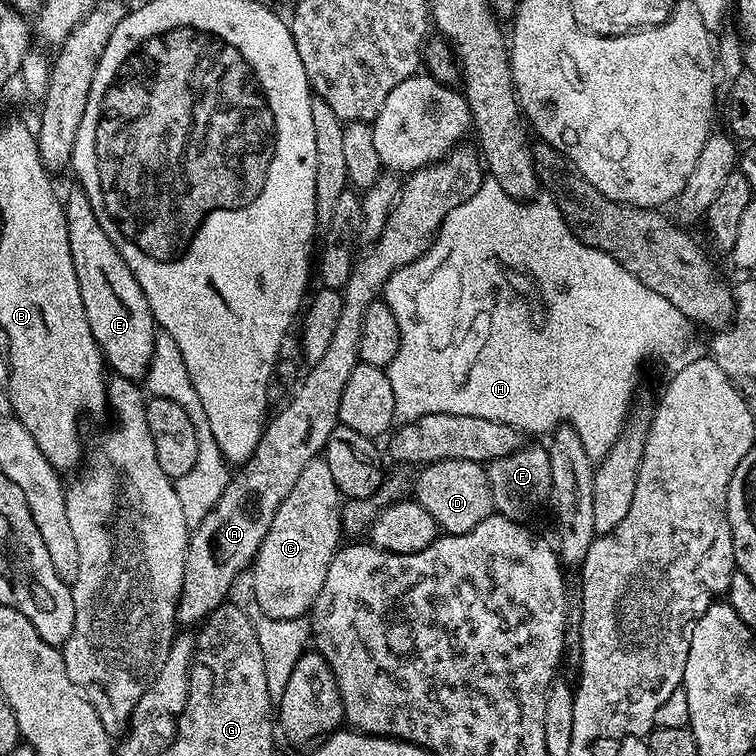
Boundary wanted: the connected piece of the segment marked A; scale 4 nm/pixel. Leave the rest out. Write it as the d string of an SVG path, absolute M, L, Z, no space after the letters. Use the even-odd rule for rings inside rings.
M464 147L453 148L443 159L409 173L403 181L382 234L374 241L374 246L369 247L372 249L352 265L352 273L342 290L342 314L338 317L338 326L334 326L334 338L330 338L326 354L307 369L300 389L289 398L288 405L265 423L254 454L231 473L226 490L222 490L222 498L214 502L210 514L206 514L206 518L189 531L182 590L176 607L177 625L199 625L229 599L228 591L236 575L255 561L262 538L266 538L266 530L270 530L270 522L274 522L278 506L282 506L286 494L294 490L298 474L302 474L304 467L323 453L330 434L338 426L342 390L350 378L350 370L354 370L360 358L358 342L366 306L378 299L378 293L390 274L414 262L432 245L446 214L472 198L486 179L477 151L473 147Z

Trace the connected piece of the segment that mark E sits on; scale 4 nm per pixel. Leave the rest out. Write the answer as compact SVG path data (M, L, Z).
M73 186L68 193L63 193L62 203L70 238L70 258L74 262L74 274L78 274L78 290L82 290L82 306L86 310L86 322L90 322L90 334L94 334L105 365L115 375L143 381L158 331L150 302L146 302L146 294L142 294L142 286L138 286L138 278L134 278L126 258L118 254L118 246L110 242L110 234L102 230L102 222L98 222L84 189Z

